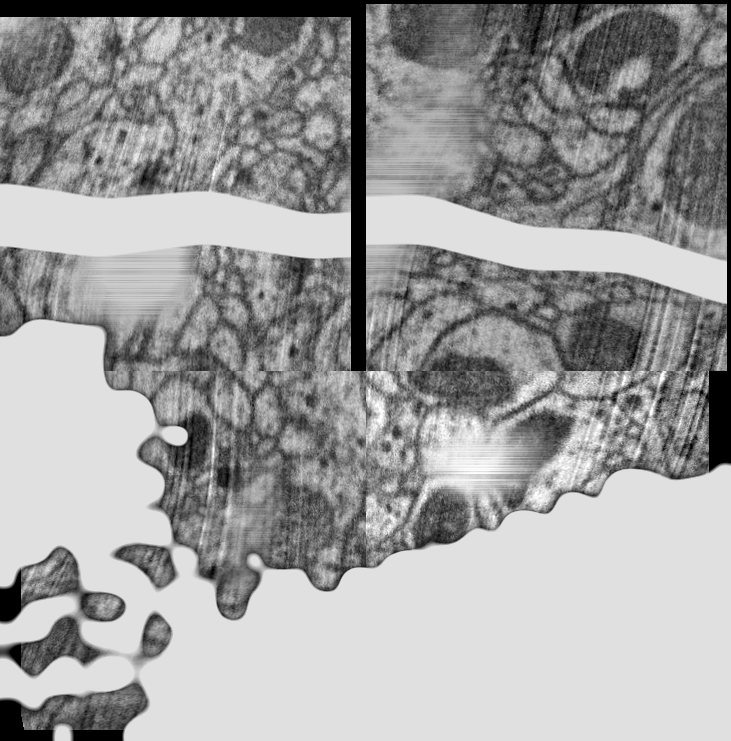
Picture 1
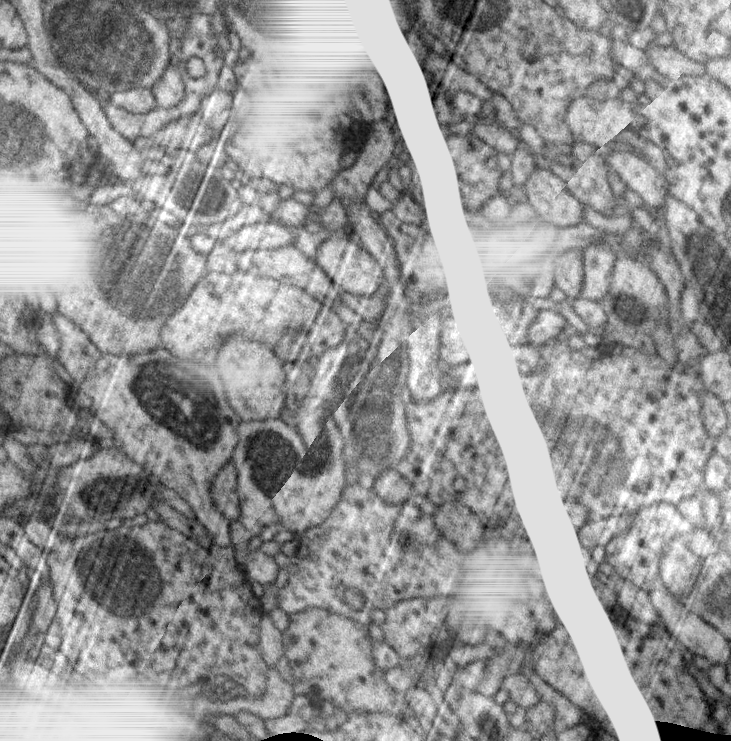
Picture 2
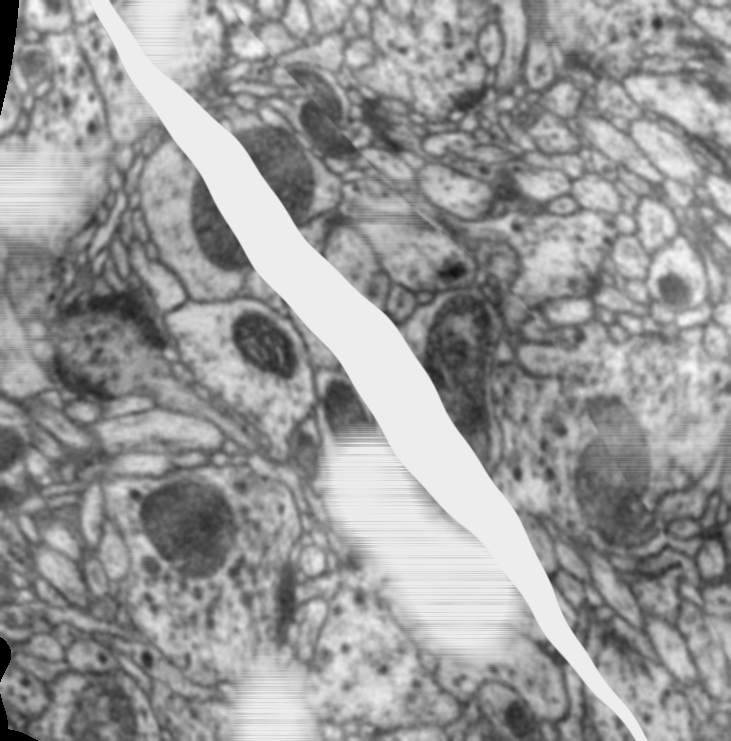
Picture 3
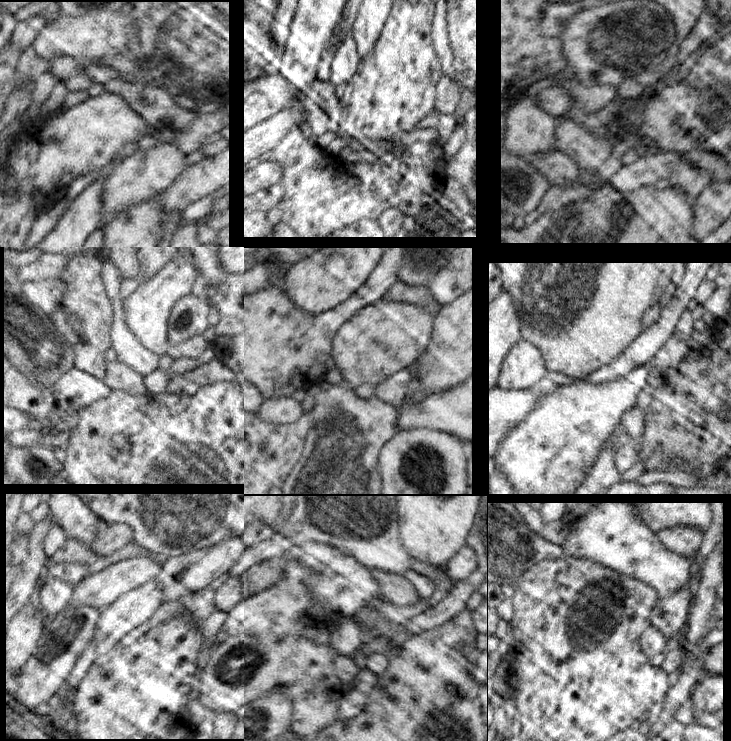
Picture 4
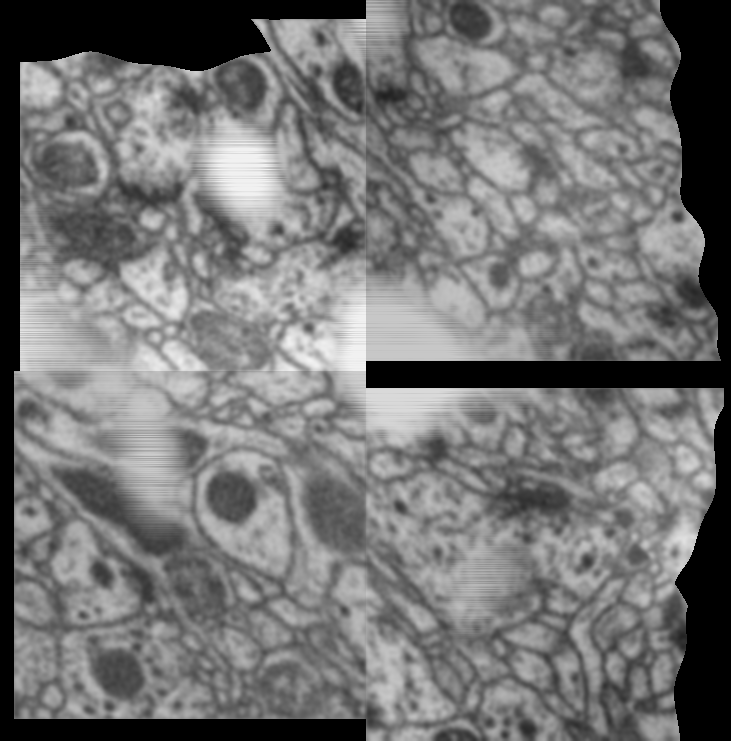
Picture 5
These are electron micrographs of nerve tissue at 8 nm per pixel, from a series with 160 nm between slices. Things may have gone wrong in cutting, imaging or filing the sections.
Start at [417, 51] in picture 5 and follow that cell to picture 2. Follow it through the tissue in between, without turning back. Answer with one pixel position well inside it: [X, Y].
[669, 62]

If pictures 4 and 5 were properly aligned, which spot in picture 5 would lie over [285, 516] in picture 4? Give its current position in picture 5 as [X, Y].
[403, 598]

